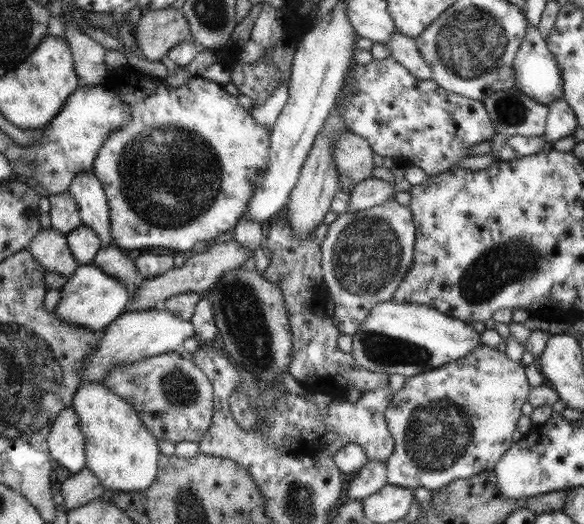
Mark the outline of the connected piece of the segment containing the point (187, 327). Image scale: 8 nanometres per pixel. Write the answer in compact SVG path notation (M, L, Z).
M167 308L163 311L159 309L144 310L139 312L128 311L121 315L114 323L111 323L110 328L103 331L104 335L99 342L99 346L95 348L93 356L89 356L85 360L85 368L82 372L82 385L85 382L101 382L104 383L106 375L113 367L117 365L129 365L135 361L147 359L147 357L155 357L155 355L165 355L171 352L178 352L182 349L185 339L189 337L196 337L196 330L192 321L181 319L179 315L171 313Z

